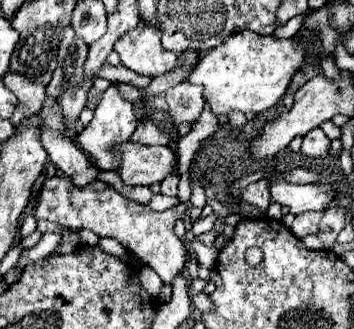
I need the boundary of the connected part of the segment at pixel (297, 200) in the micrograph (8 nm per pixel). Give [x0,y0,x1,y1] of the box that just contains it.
[270,181,338,215]

